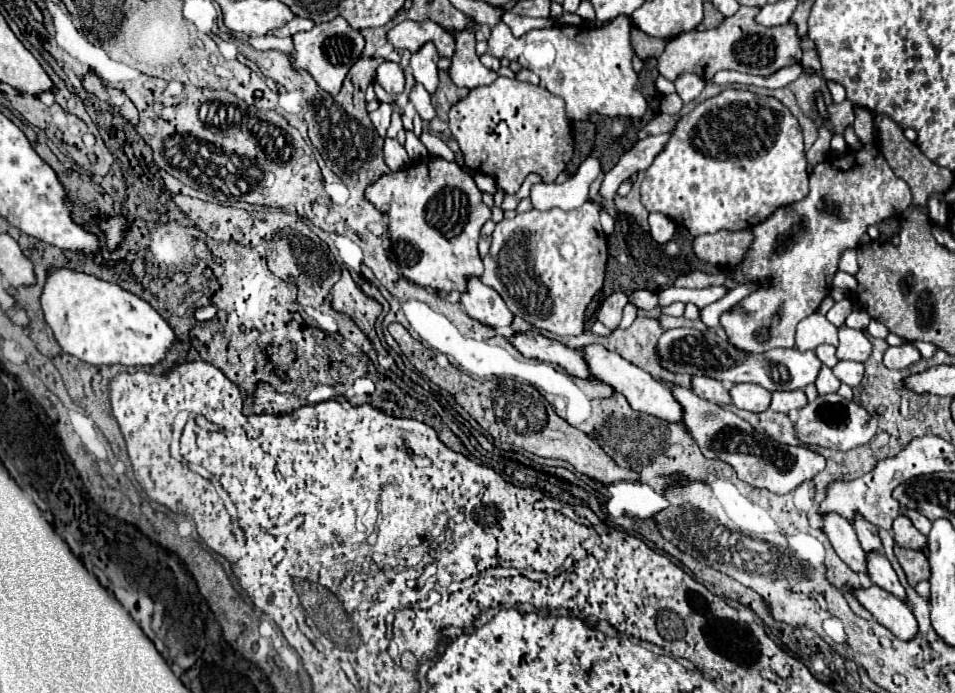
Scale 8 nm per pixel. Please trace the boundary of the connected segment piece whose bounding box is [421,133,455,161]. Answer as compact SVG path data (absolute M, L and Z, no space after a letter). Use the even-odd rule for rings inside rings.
M421 133L421 141L423 141L423 145L427 147L429 153L437 153L437 155L449 159L449 161L455 161L453 151L451 151L451 149L447 147L447 143L445 143L443 139L439 139L435 133Z

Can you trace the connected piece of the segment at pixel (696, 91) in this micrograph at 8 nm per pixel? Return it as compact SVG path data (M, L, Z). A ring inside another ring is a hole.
M679 75L679 79L675 79L674 85L677 93L681 95L683 103L689 103L695 97L699 97L706 83L697 75Z

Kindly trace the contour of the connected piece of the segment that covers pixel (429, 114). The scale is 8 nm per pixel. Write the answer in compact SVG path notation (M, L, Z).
M415 83L411 93L409 93L409 99L411 103L415 105L417 113L421 115L423 123L429 123L433 117L435 117L435 107L431 103L431 95L427 93L427 89L421 85L421 83Z

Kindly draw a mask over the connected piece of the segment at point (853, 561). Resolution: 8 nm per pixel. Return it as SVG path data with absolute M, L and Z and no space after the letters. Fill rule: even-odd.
M827 513L823 515L823 531L827 535L827 539L831 541L835 553L857 573L865 573L865 551L859 545L859 539L851 527L851 523L847 523L847 519L843 519L841 515L835 513Z

